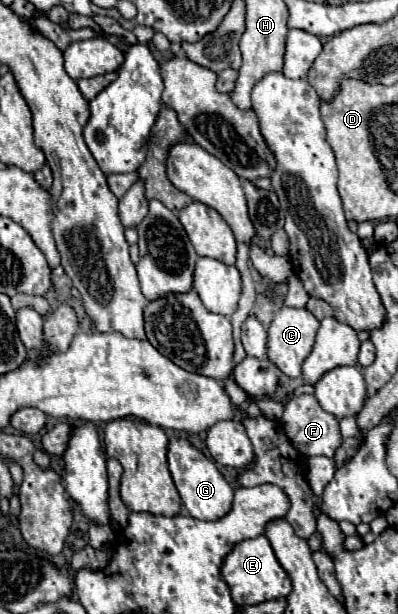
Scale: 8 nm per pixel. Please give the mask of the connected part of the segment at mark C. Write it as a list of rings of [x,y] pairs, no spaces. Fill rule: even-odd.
[[[281,306],[275,316],[273,322],[269,326],[269,342],[267,342],[267,354],[269,360],[277,364],[277,368],[291,376],[297,378],[301,374],[301,366],[305,362],[305,358],[311,354],[313,344],[315,344],[315,334],[319,330],[319,320],[307,310],[307,308],[291,308],[291,306]]]

